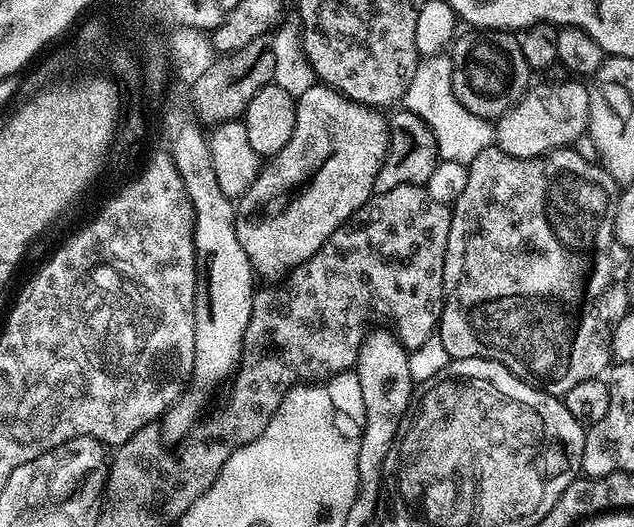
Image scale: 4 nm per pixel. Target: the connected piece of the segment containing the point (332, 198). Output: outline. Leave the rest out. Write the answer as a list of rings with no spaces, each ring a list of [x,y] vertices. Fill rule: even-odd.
[[[314,84],[297,97],[297,124],[289,144],[260,169],[253,184],[238,199],[235,212],[237,238],[260,275],[290,271],[309,260],[375,193],[375,177],[387,151],[387,118],[376,107],[363,106],[338,94],[333,87]]]

